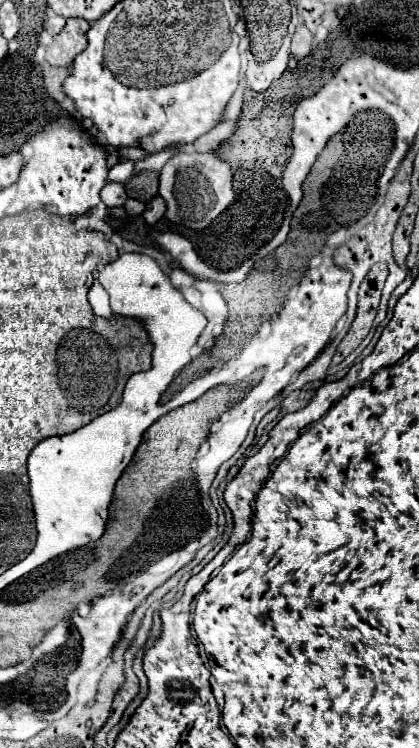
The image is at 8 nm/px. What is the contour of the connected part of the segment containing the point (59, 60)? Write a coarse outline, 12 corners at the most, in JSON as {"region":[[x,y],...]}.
{"region":[[68,19],[46,47],[46,61],[70,67],[88,45],[88,21]]}

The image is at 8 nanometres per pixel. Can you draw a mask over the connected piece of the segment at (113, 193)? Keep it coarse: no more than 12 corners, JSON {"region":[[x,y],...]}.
{"region":[[108,183],[102,189],[106,207],[126,203],[124,183]]}

